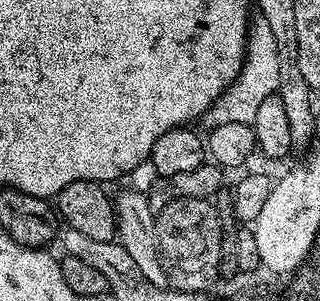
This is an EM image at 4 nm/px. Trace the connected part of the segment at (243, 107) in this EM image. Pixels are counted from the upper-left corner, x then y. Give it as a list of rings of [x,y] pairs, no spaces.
[[[257,16],[252,19],[249,28],[249,41],[245,44],[245,62],[241,66],[239,76],[211,104],[211,108],[203,115],[206,127],[212,128],[221,124],[251,124],[255,120],[263,100],[276,95],[281,88],[279,80],[279,44],[275,44],[275,36],[267,20]]]

